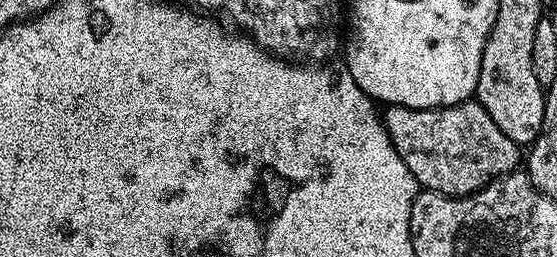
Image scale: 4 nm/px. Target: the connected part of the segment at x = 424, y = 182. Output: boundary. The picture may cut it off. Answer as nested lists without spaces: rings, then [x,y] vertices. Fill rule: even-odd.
[[[477,99],[447,108],[401,108],[391,104],[385,111],[384,123],[392,146],[404,158],[404,166],[412,170],[415,185],[423,189],[446,196],[468,196],[519,167],[520,145],[492,122]]]

